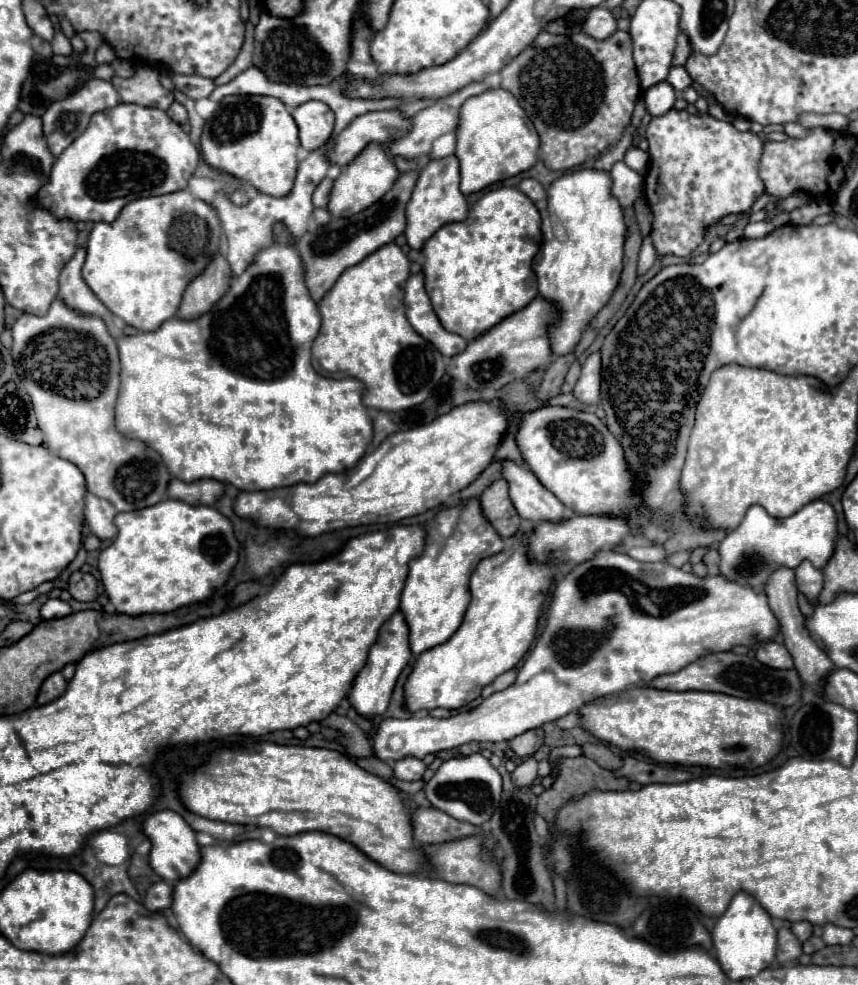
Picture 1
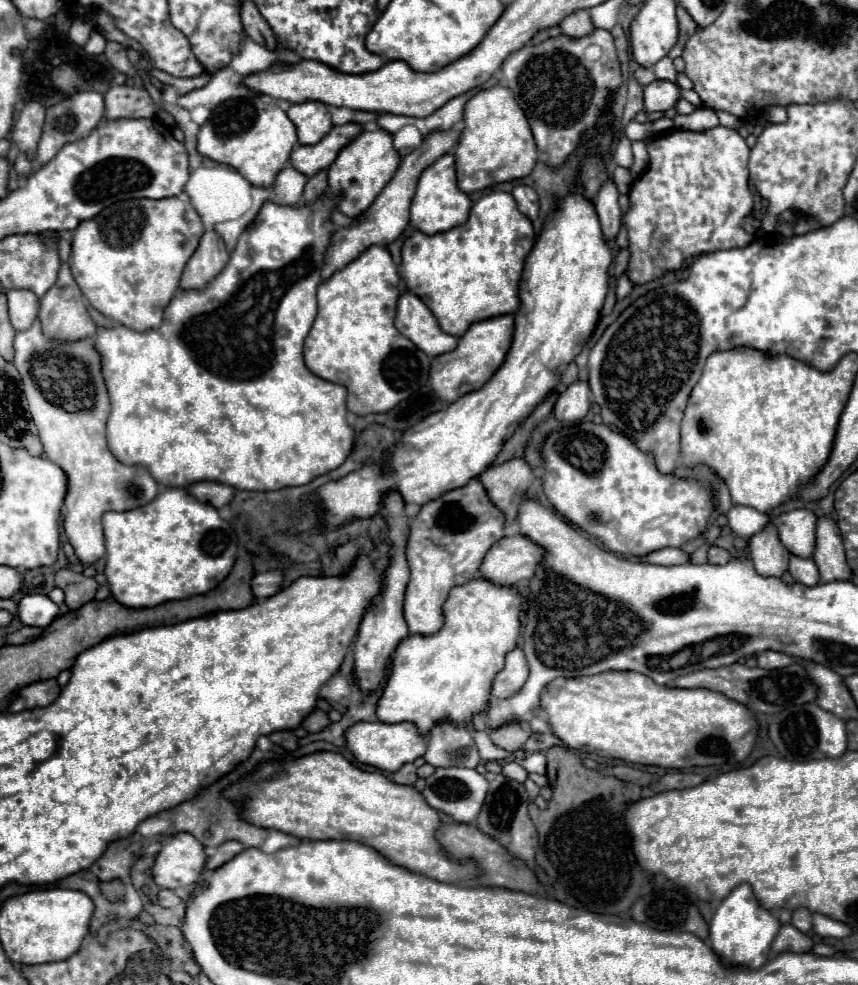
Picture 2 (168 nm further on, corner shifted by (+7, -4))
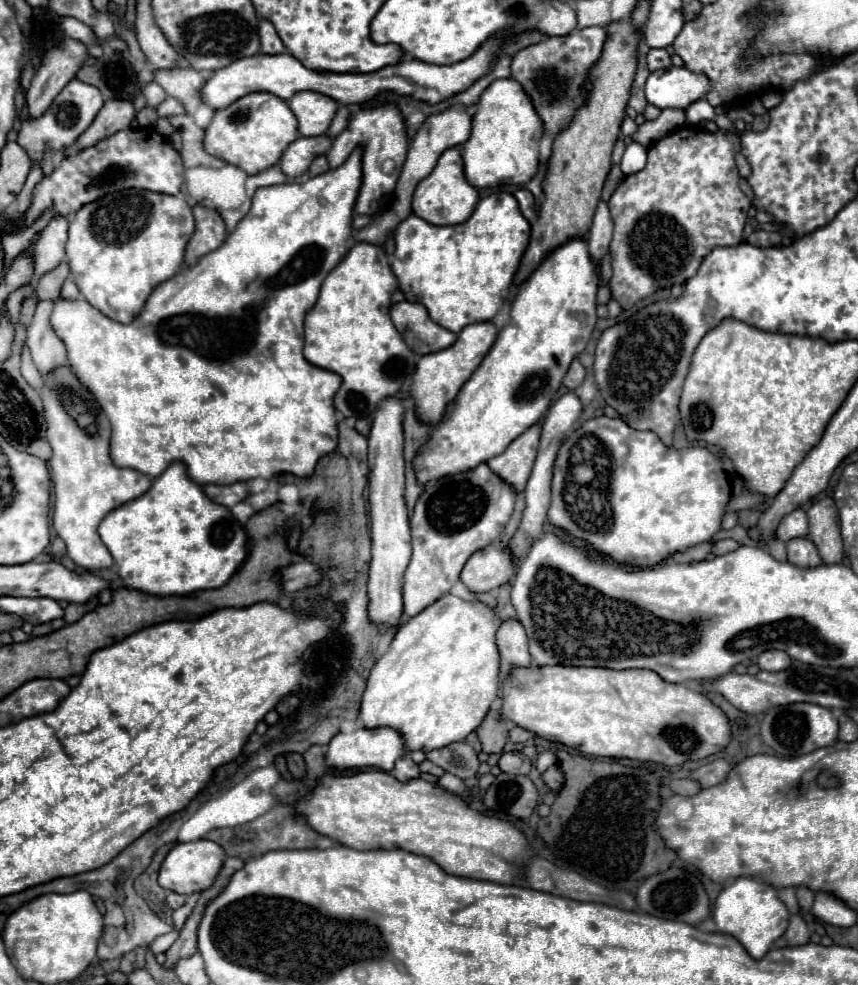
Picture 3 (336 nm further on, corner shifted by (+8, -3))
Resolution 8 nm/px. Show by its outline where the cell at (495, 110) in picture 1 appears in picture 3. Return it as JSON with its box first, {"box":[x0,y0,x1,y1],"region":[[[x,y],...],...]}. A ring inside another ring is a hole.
{"box":[461,79,541,189],"region":[[[513,79],[493,81],[473,109],[471,137],[461,147],[465,179],[477,189],[527,183],[537,173],[541,137],[541,119],[521,85]]]}

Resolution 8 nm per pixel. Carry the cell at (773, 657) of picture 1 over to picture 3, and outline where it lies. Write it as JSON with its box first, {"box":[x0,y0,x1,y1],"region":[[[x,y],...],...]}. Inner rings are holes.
{"box":[757,649,791,671],"region":[[[777,649],[761,653],[757,661],[759,669],[763,671],[783,671],[785,667],[789,667],[789,663],[791,663],[791,657],[785,651],[777,651]]]}

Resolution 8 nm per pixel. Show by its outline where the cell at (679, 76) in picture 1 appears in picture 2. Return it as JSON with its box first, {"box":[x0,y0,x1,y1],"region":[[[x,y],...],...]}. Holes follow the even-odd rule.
{"box":[652,56,678,80],"region":[[[664,56],[662,60],[658,60],[652,70],[654,70],[656,78],[660,78],[660,80],[676,80],[676,74],[678,74],[676,68],[674,68],[674,64],[672,64],[672,60],[668,56]]]}

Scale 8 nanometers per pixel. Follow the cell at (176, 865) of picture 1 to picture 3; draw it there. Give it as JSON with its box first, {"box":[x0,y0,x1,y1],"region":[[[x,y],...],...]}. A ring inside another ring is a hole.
{"box":[159,839,223,895],"region":[[[199,839],[199,841],[191,841],[191,843],[177,843],[165,857],[165,861],[161,863],[161,869],[159,869],[159,885],[163,889],[169,889],[169,891],[175,891],[175,893],[183,893],[183,895],[189,895],[193,891],[203,891],[207,889],[219,869],[221,869],[221,863],[223,863],[223,849],[213,843],[213,841],[205,841],[205,839]]]}

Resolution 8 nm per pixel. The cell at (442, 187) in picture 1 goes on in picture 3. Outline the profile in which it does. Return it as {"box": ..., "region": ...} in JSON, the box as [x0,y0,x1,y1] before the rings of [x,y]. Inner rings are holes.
{"box":[413,147,479,225],"region":[[[451,147],[439,157],[431,175],[419,181],[413,193],[413,213],[431,225],[457,225],[469,219],[477,205],[477,199],[479,199],[477,189],[471,187],[463,175],[461,151],[457,147]]]}

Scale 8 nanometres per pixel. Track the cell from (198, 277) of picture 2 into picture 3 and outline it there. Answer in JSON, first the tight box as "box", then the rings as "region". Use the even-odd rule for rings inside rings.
{"box":[185,205,227,267],"region":[[[197,205],[193,207],[193,215],[195,215],[195,233],[185,253],[187,267],[193,267],[193,263],[197,263],[201,255],[207,255],[209,251],[215,251],[217,247],[221,247],[221,243],[225,243],[225,237],[227,237],[225,223],[217,211]]]}

